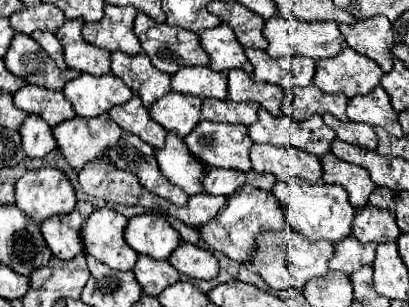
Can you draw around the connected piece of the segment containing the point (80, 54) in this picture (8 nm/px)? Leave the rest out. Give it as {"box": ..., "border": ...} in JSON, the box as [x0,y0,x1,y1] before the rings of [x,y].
{"box":[56,20,110,74],"border":[[[68,20],[58,32],[56,38],[64,48],[64,60],[68,68],[88,72],[88,74],[108,74],[110,72],[110,52],[100,50],[92,44],[86,44],[82,38],[84,20]]]}

